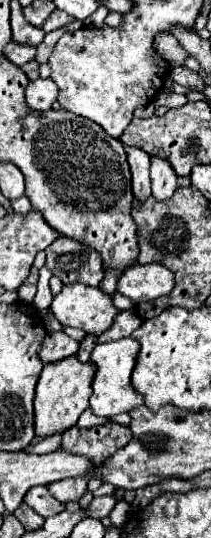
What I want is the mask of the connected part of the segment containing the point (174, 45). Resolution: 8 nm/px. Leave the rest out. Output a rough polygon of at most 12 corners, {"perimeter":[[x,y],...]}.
{"perimeter":[[170,34],[154,36],[154,50],[174,68],[188,52]]}

